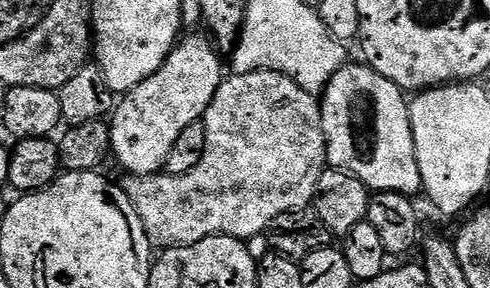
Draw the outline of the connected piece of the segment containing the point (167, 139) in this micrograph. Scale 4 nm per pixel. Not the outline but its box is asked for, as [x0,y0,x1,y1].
[108,35,224,174]

